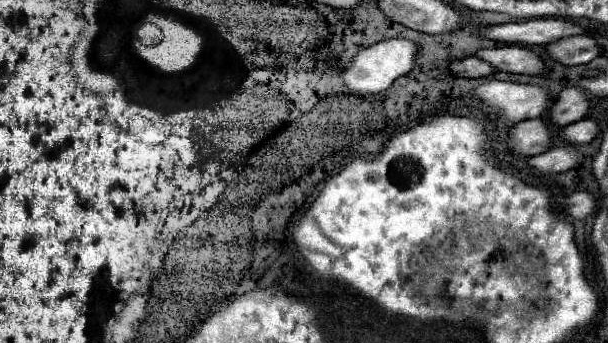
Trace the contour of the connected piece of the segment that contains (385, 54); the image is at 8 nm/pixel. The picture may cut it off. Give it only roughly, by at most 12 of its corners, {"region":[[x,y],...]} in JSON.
{"region":[[409,40],[363,48],[341,72],[355,96],[385,92],[413,68]]}

